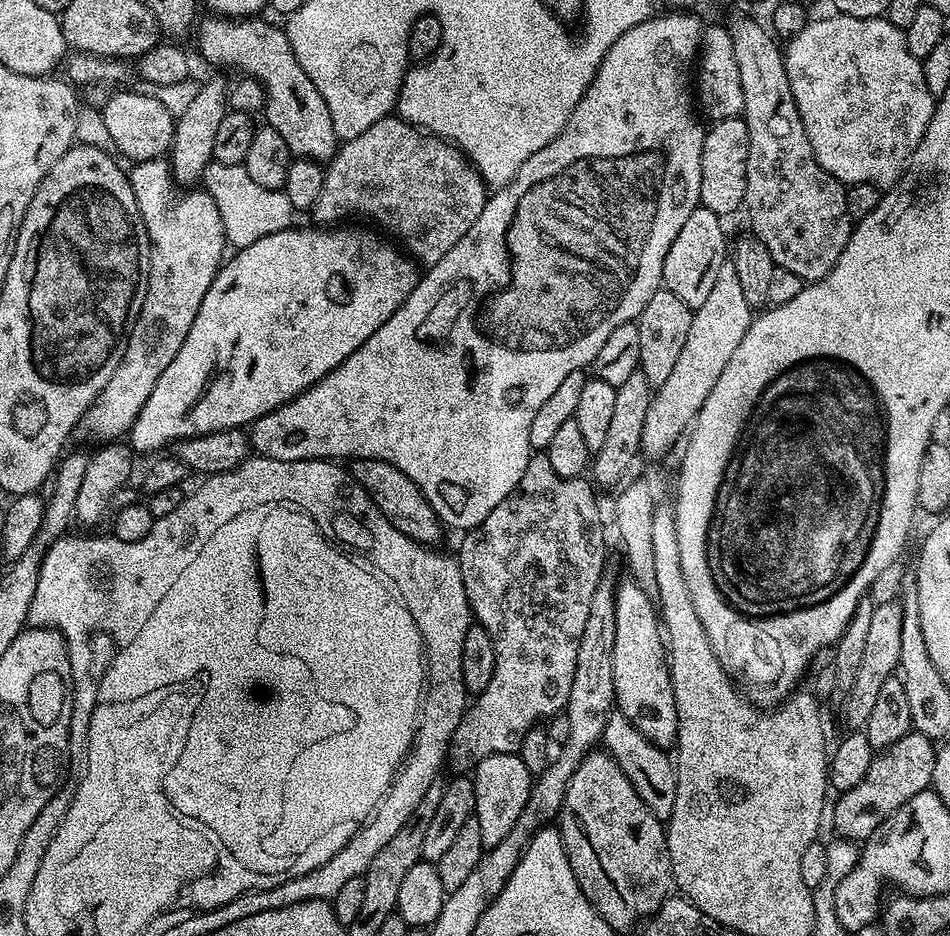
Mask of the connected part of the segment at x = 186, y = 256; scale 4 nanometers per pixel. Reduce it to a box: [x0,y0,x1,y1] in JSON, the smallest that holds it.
[77,158,226,442]

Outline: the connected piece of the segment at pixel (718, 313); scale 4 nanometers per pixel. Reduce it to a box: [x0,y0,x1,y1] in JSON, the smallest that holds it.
[640,262,754,460]

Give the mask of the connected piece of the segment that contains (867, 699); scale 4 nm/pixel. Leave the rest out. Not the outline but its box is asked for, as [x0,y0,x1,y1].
[843,599,902,730]

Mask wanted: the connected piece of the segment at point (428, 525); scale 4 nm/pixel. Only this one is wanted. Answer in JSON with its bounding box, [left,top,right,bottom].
[350,458,442,546]

